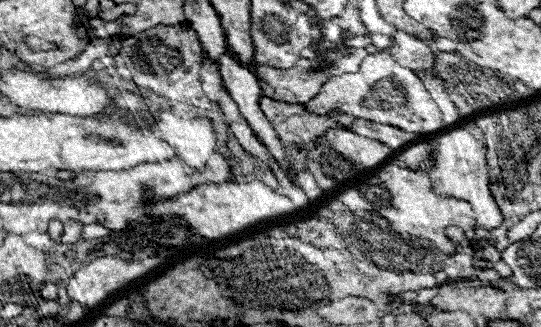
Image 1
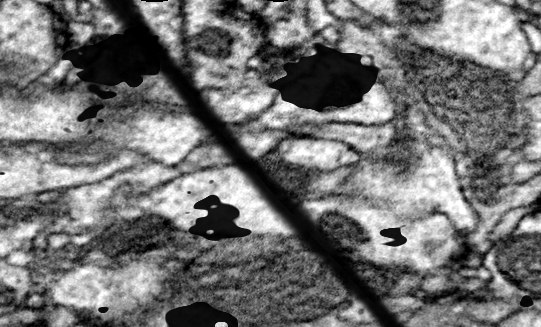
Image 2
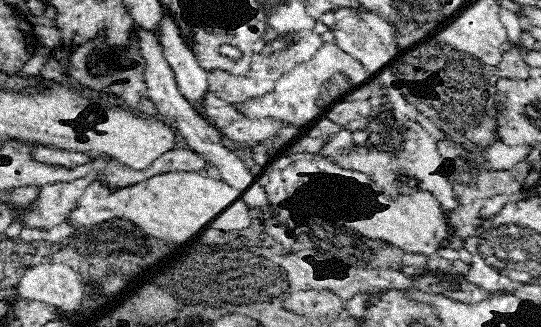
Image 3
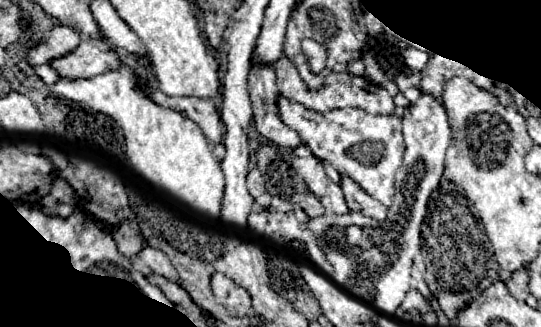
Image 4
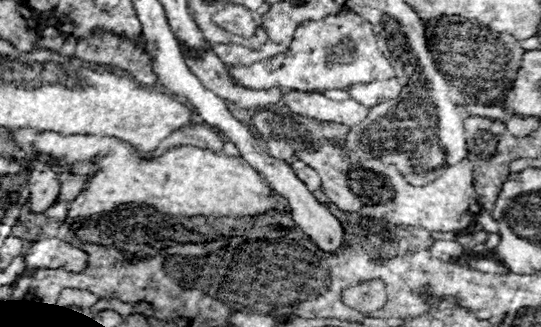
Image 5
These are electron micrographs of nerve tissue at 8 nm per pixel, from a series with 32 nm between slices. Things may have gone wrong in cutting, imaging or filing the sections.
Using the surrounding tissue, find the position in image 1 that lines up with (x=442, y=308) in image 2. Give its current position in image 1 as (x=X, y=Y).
(x=462, y=293)

